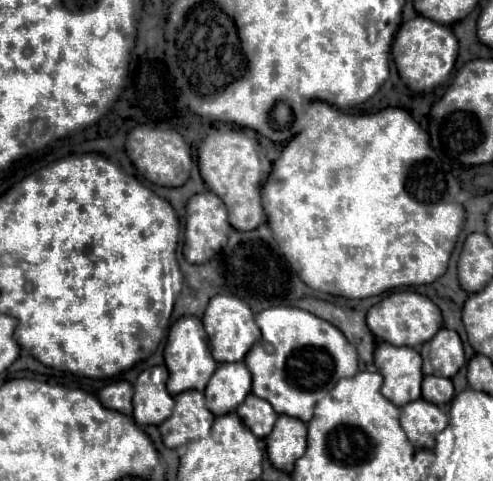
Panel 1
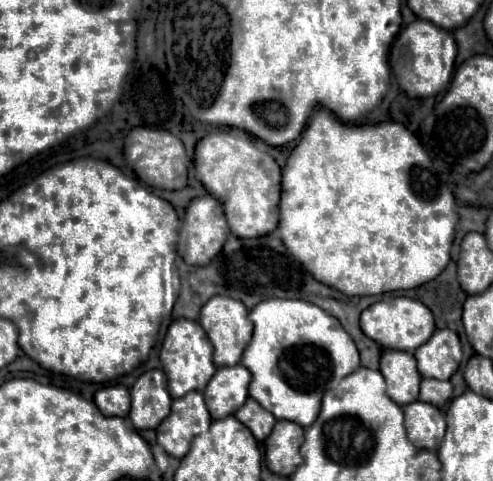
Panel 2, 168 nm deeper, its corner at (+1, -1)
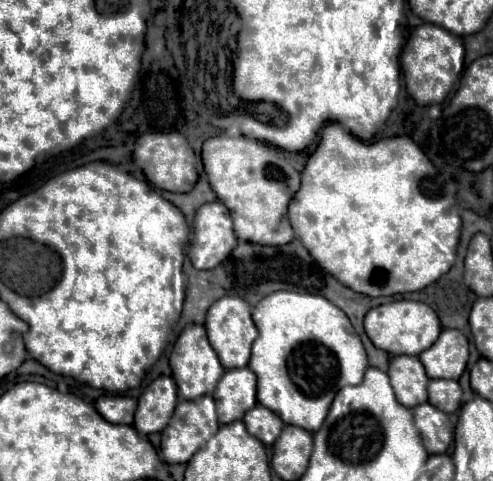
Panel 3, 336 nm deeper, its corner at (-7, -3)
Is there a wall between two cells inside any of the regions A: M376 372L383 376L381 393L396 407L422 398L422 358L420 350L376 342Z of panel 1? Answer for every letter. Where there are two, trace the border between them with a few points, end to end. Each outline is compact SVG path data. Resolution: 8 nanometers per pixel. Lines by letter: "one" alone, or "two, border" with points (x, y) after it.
A: one

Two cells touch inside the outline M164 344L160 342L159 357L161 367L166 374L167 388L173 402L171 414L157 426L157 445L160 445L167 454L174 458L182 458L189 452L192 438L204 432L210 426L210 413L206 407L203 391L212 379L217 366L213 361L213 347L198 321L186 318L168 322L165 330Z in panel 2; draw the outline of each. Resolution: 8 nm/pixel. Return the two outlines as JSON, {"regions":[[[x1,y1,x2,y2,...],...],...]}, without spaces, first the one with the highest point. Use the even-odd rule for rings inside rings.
{"regions":[[[186,318,175,319,168,322,165,330,166,338,164,344,160,342,159,357,161,367,166,374,168,393,172,399,184,397,188,392,204,391,204,387,212,379,217,366,213,361,213,347,204,333,198,321,188,320]],[[203,391,188,392,184,397,173,399,171,414,157,426,157,445,160,445,167,454,174,458,182,458,189,452,192,438,204,432,210,426,210,413,206,407]]]}

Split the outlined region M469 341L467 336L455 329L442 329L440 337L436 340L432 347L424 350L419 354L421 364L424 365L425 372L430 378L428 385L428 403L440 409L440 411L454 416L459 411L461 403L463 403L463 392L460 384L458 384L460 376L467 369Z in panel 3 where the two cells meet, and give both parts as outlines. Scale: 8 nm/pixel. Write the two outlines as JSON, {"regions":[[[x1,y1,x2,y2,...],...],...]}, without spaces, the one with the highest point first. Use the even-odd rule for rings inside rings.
{"regions":[[[442,329,432,347,419,354,430,379,459,380,467,369,469,341,455,329]],[[430,379,427,389,428,403,440,411,454,416,463,403,463,392,457,380]]]}

